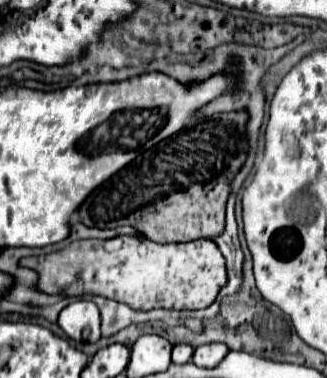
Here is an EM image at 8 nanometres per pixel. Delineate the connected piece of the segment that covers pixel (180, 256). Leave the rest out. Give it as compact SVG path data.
M118 236L112 240L78 240L70 242L66 248L42 256L22 258L20 266L34 268L38 274L36 290L44 294L62 294L62 296L84 296L98 294L104 298L112 298L128 304L134 310L152 310L152 308L168 308L168 310L198 310L210 306L218 290L226 284L226 260L218 246L212 240L192 240L184 244L156 244L142 236Z

